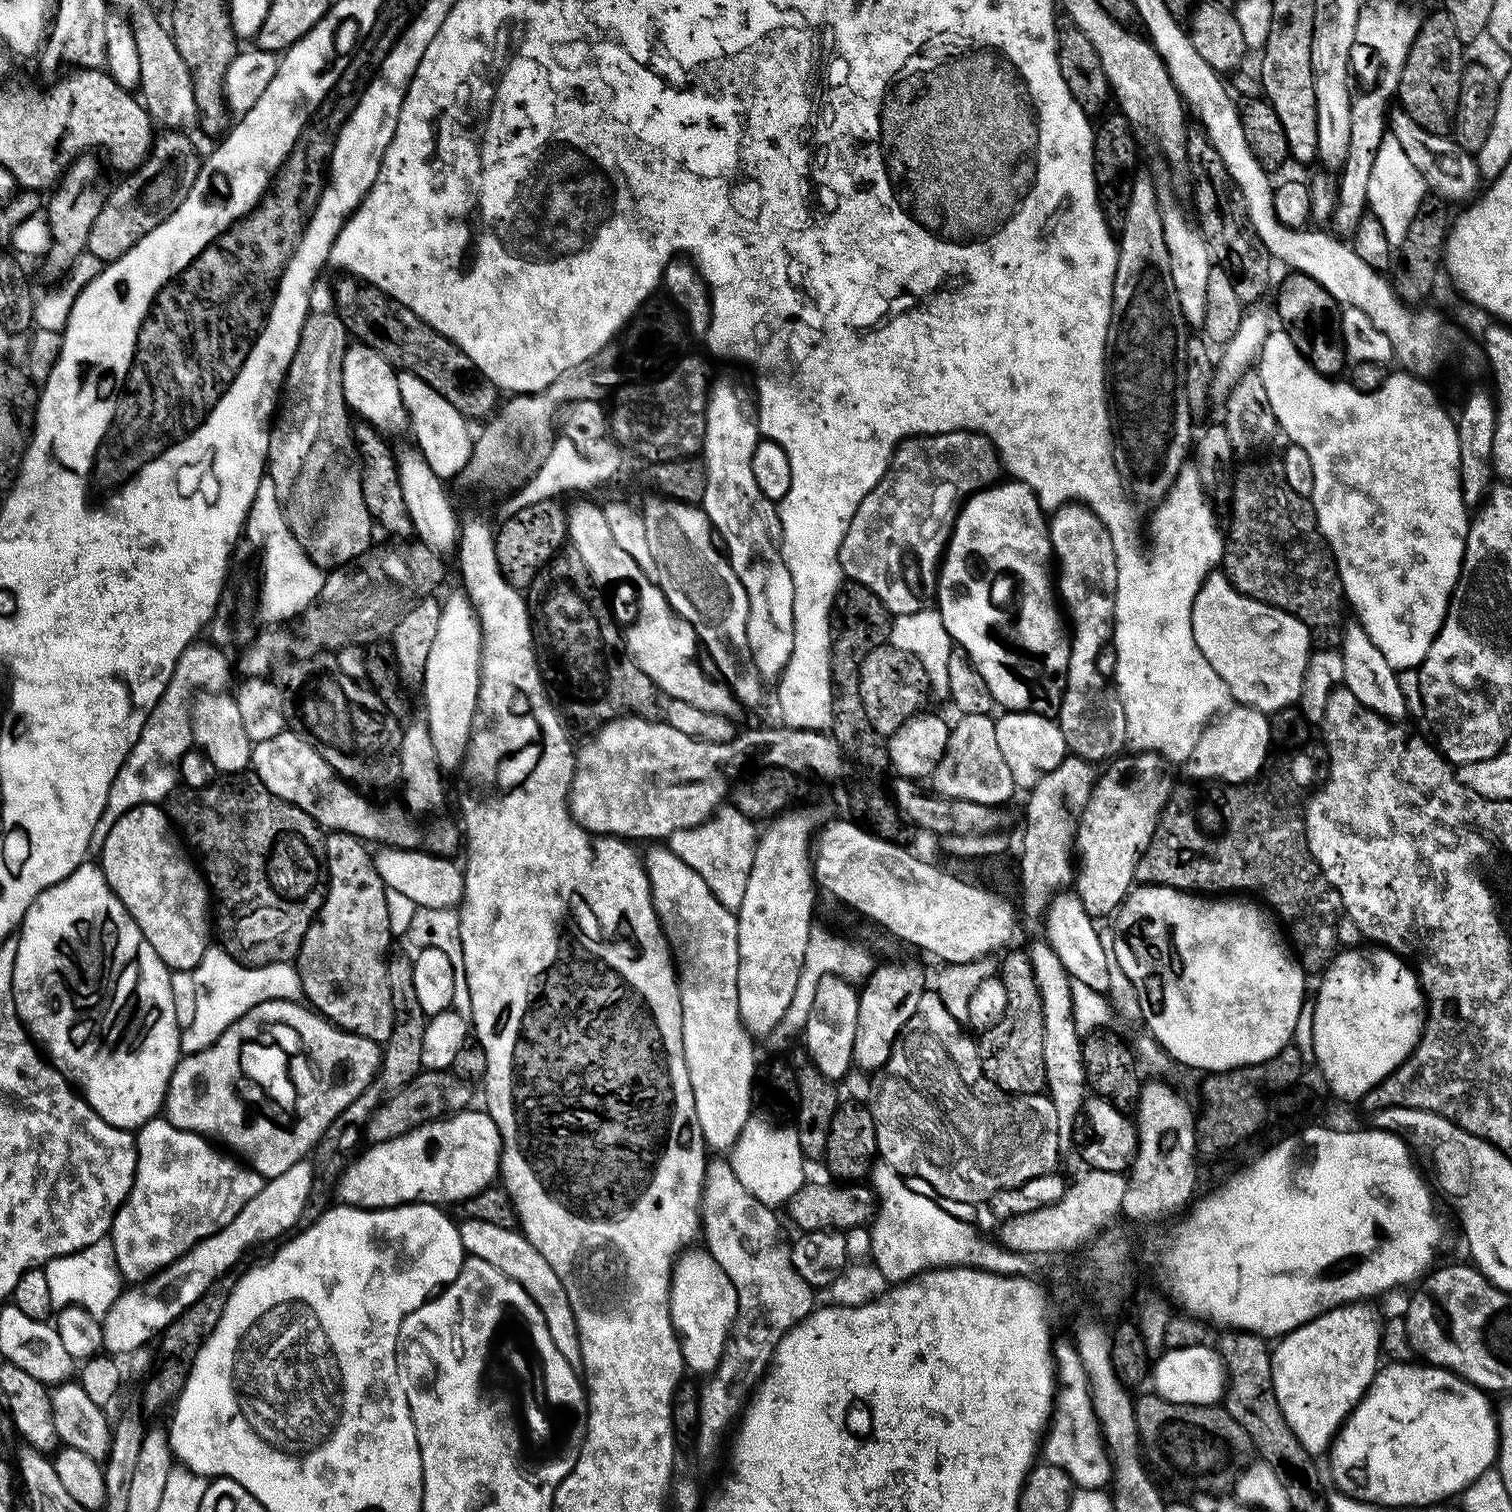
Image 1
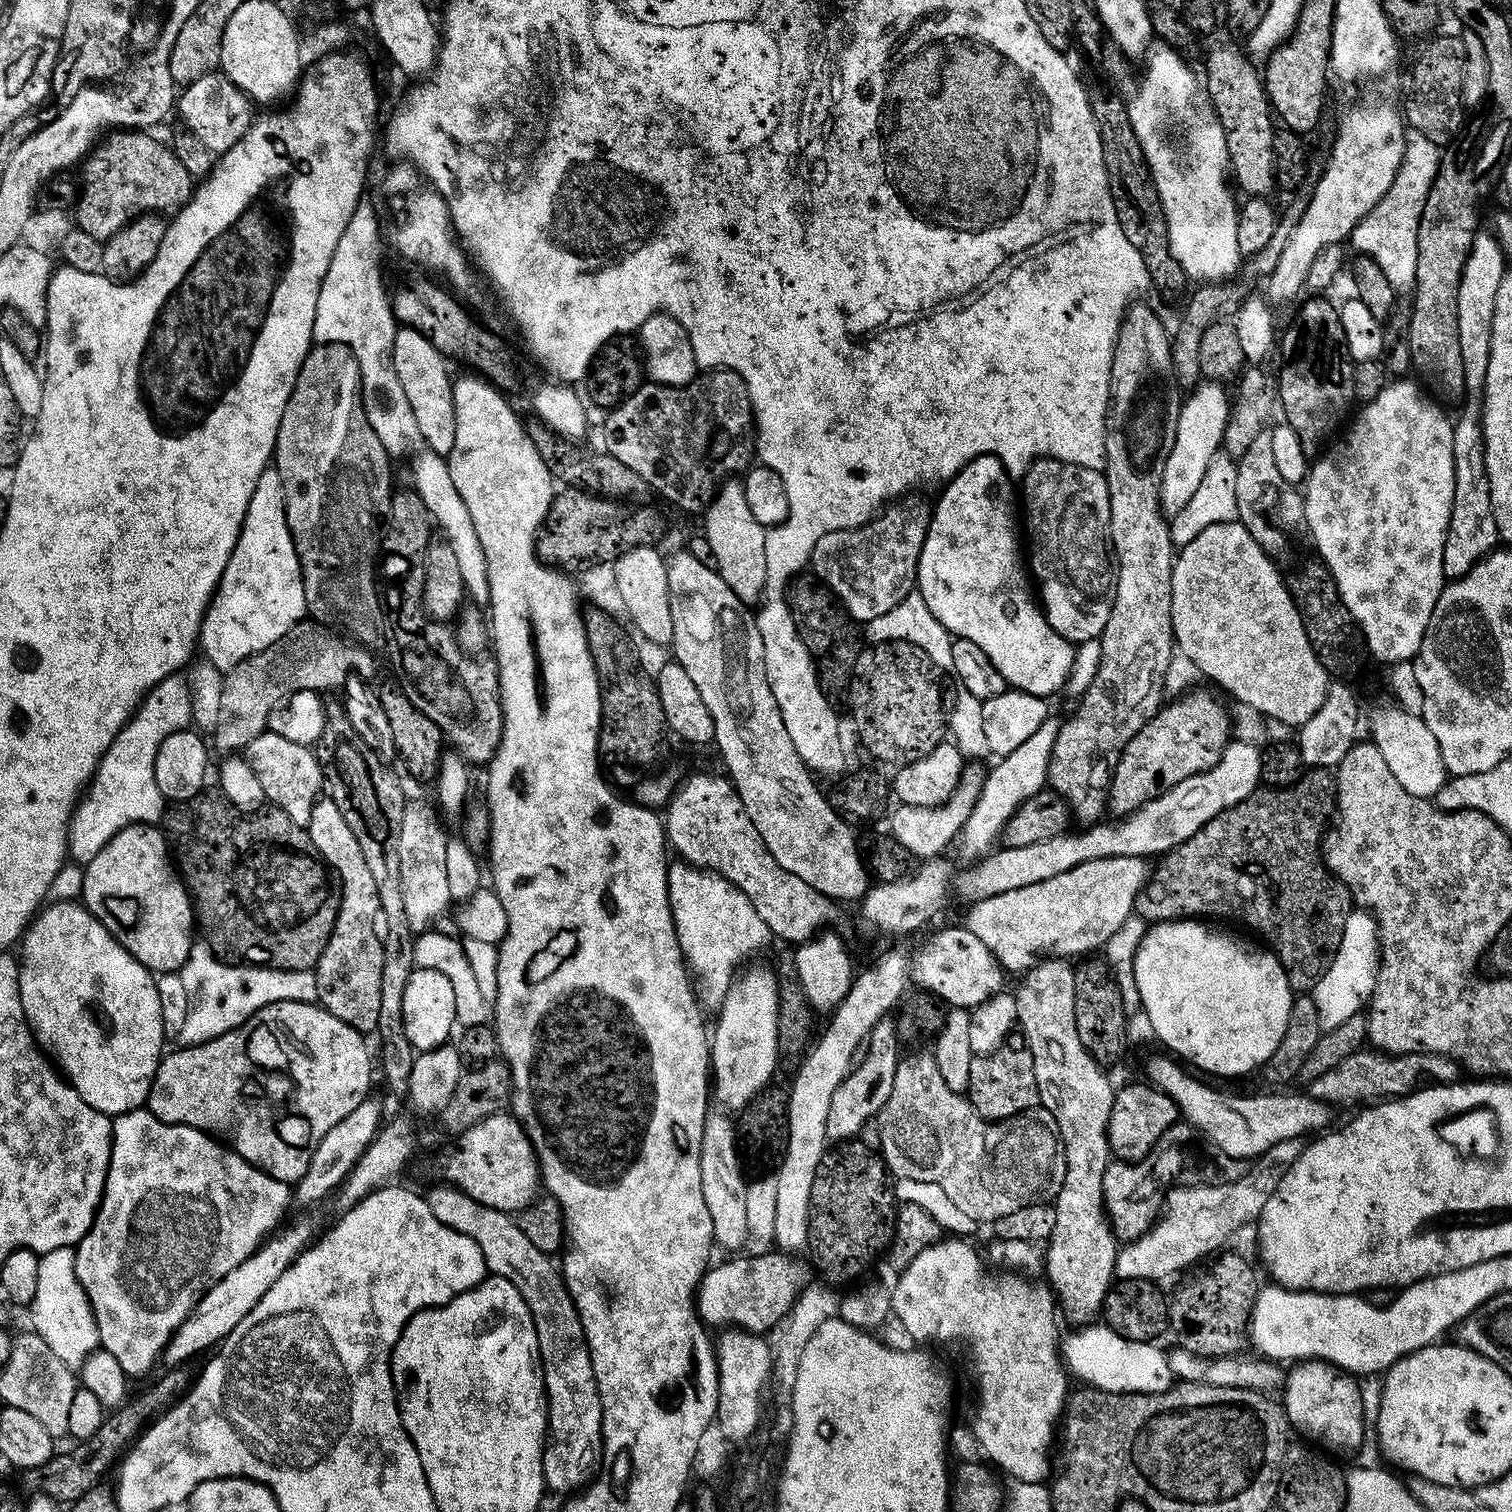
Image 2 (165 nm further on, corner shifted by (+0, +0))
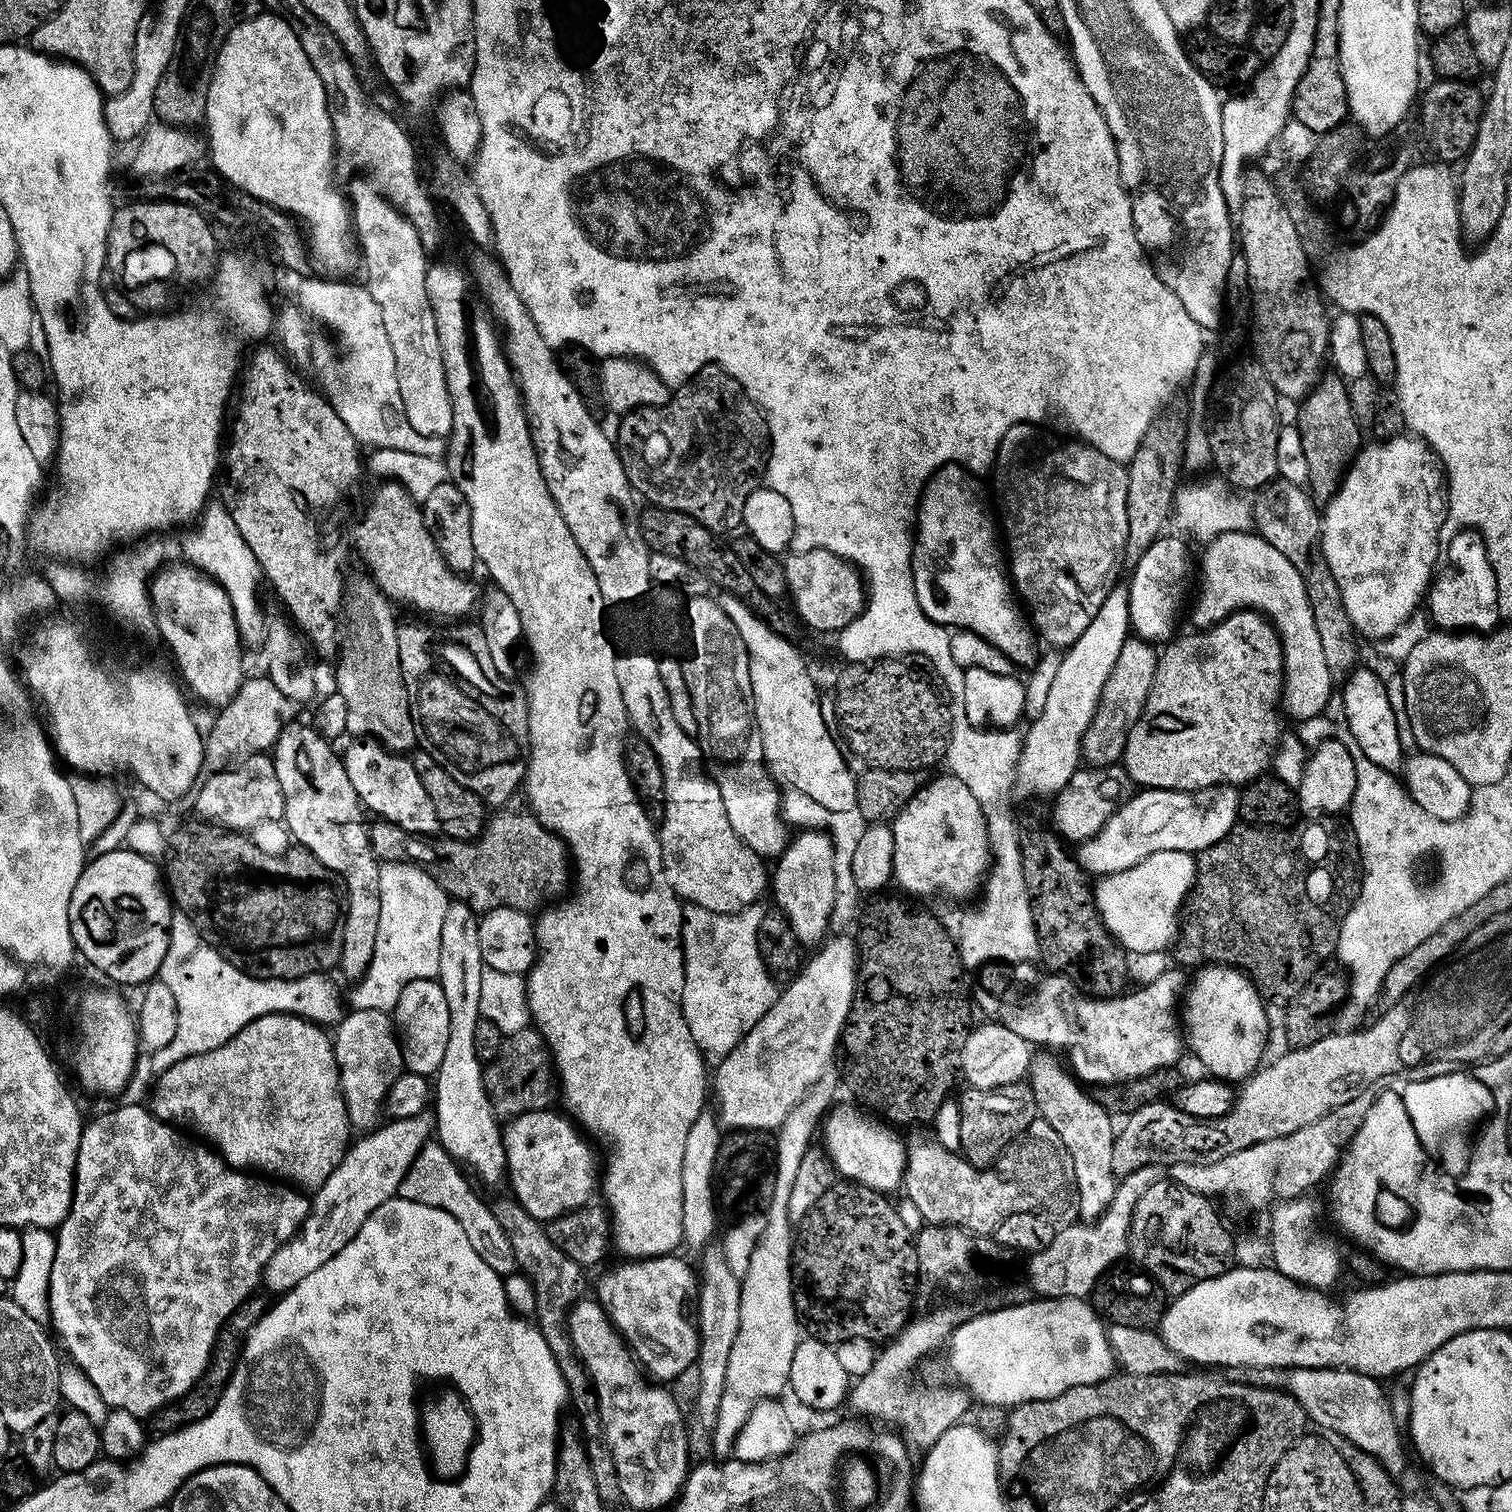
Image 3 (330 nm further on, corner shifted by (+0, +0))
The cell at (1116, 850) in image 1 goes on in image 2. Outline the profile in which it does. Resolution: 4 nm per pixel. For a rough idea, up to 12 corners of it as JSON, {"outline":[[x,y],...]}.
{"outline":[[1201,686],[1122,750],[1108,808],[1123,818],[1222,758],[1228,712]]}

